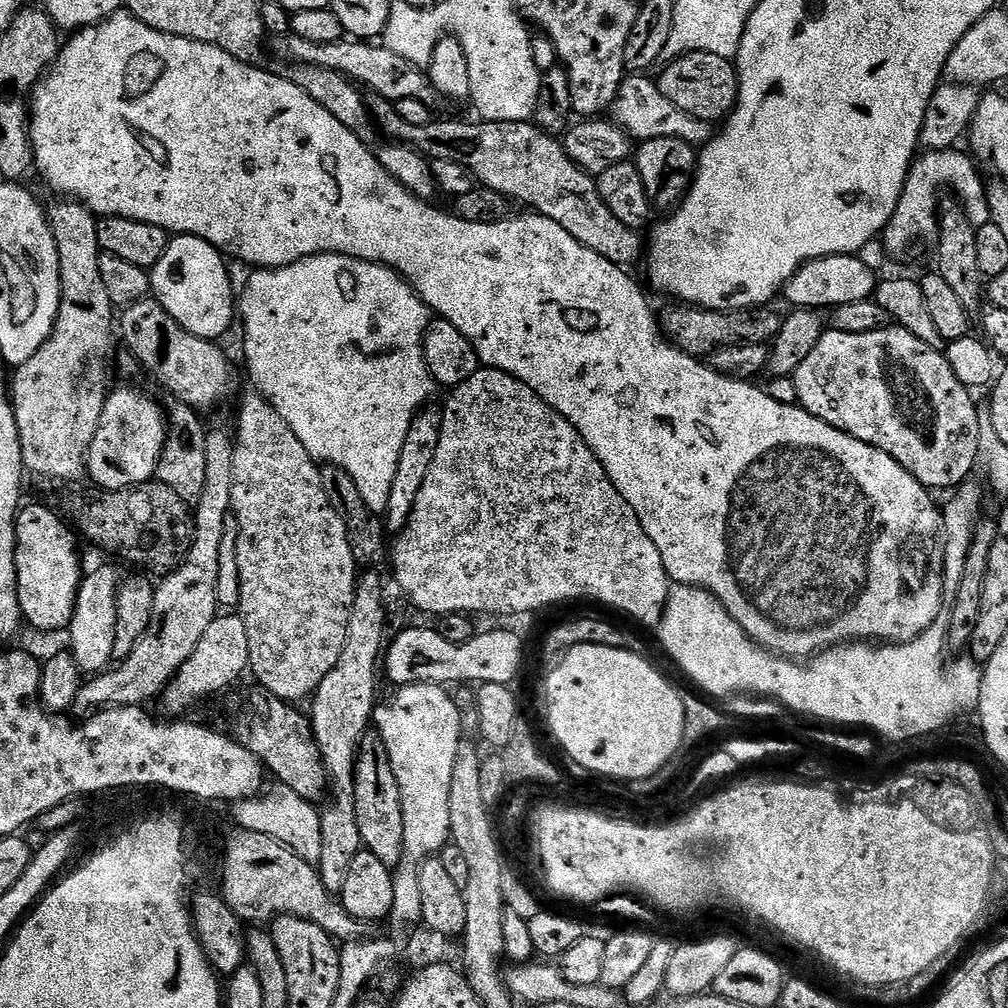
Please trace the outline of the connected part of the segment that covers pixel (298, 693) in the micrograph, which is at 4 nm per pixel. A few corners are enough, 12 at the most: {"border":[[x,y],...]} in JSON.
{"border":[[264,396],[234,428],[238,615],[267,695],[342,658],[358,565]]}

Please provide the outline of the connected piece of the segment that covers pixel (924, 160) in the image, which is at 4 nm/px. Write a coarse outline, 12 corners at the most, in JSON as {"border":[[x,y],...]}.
{"border":[[956,148],[913,160],[880,235],[902,262],[924,195],[948,186],[972,226],[991,223],[986,182]]}

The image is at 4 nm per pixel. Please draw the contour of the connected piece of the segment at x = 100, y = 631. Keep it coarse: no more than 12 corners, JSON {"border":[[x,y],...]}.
{"border":[[96,568],[80,582],[66,635],[81,673],[113,663],[121,577]]}

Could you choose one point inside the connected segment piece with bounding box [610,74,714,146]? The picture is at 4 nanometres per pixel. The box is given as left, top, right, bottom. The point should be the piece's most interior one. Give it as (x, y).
(640, 109)

